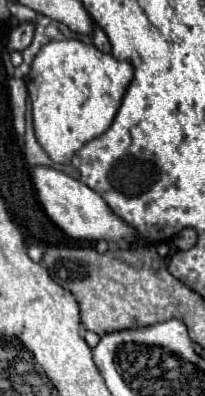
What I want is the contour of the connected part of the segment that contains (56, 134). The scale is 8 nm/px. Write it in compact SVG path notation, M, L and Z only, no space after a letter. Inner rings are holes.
M81 40L49 42L31 66L29 98L37 142L55 164L69 164L73 154L89 140L101 136L113 122L121 98L133 80L133 66Z

